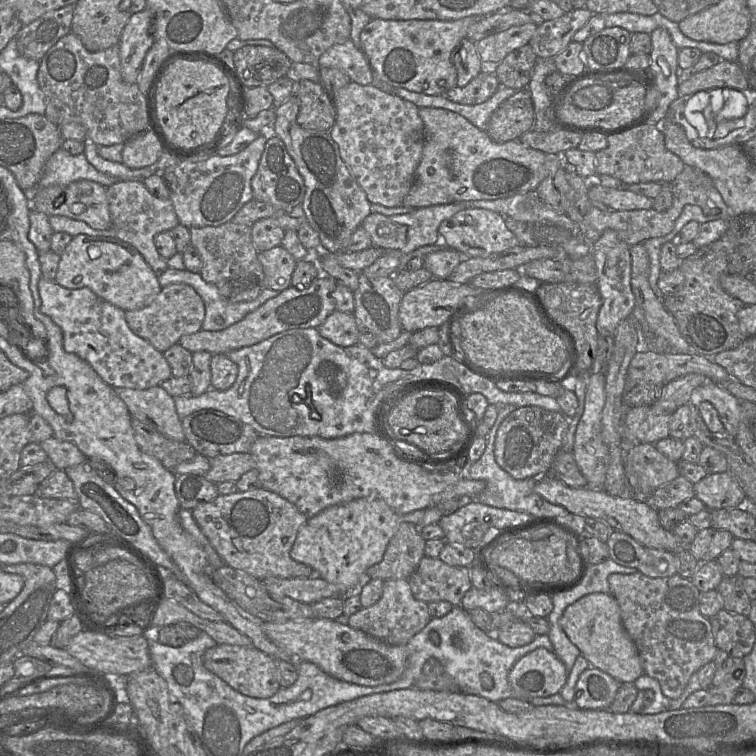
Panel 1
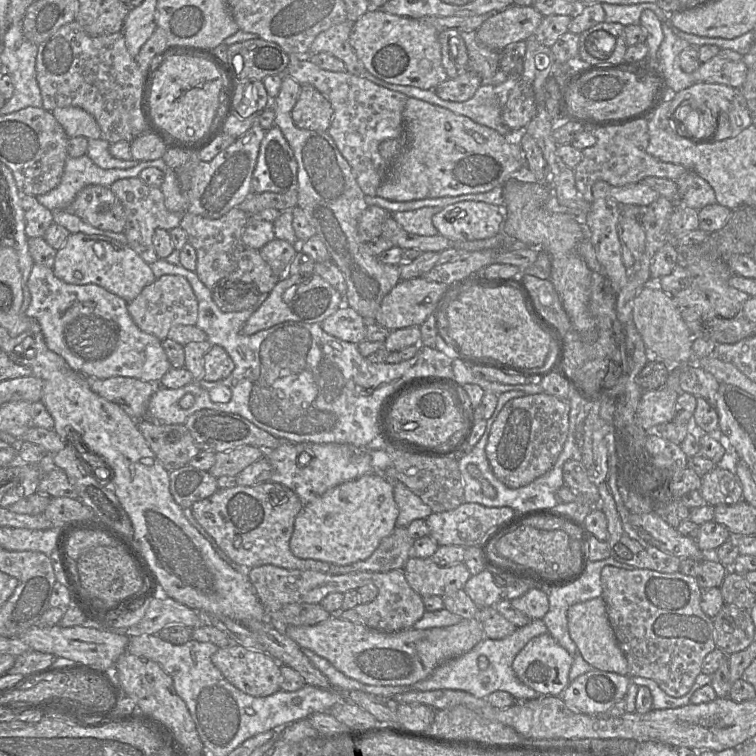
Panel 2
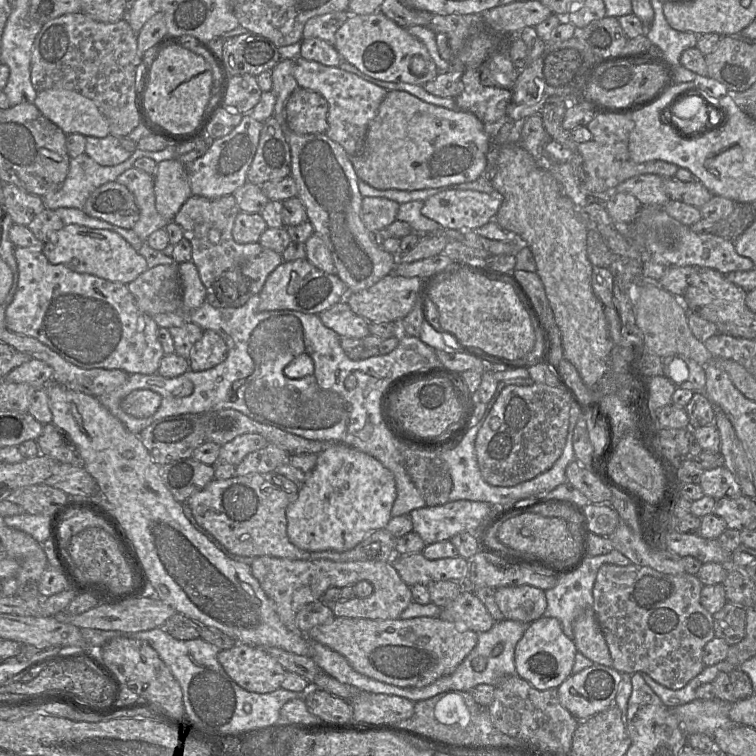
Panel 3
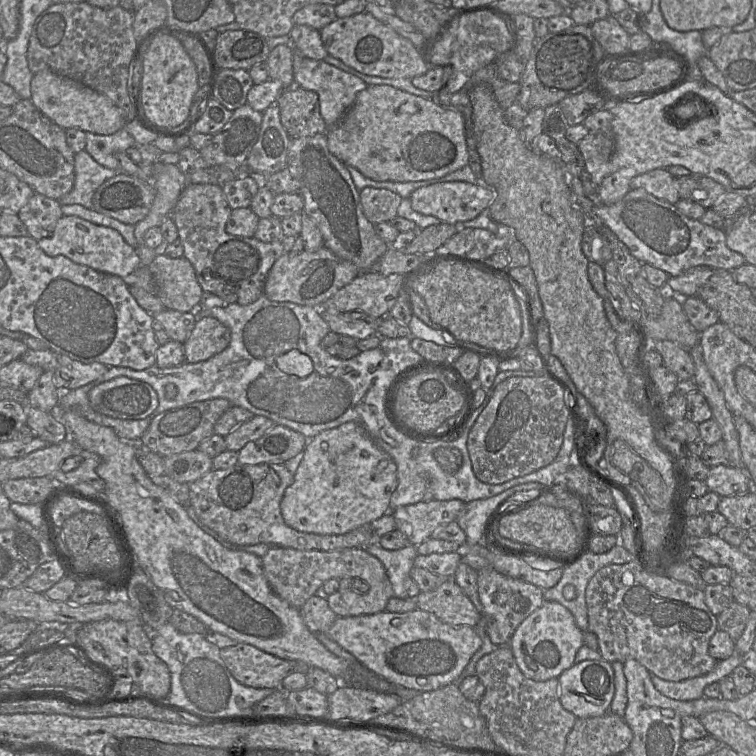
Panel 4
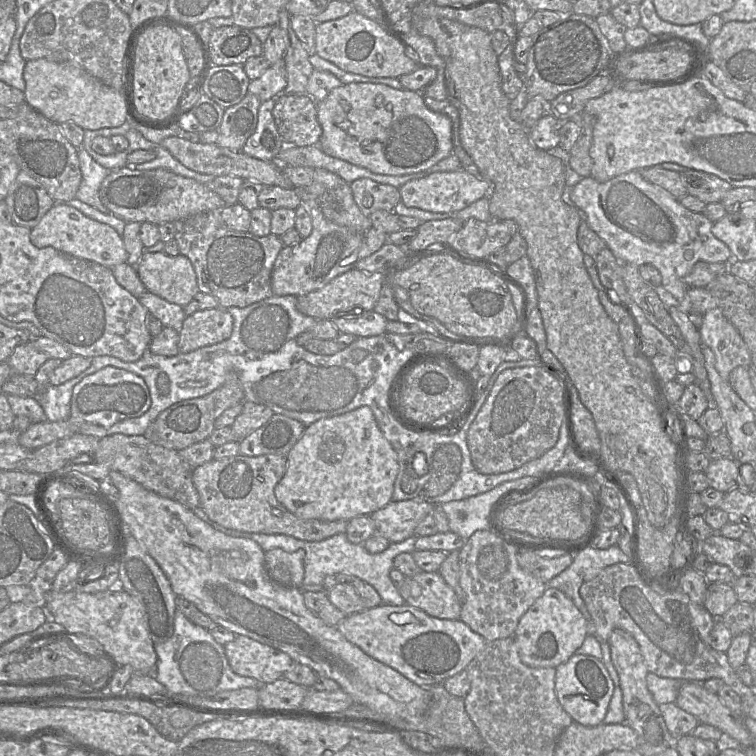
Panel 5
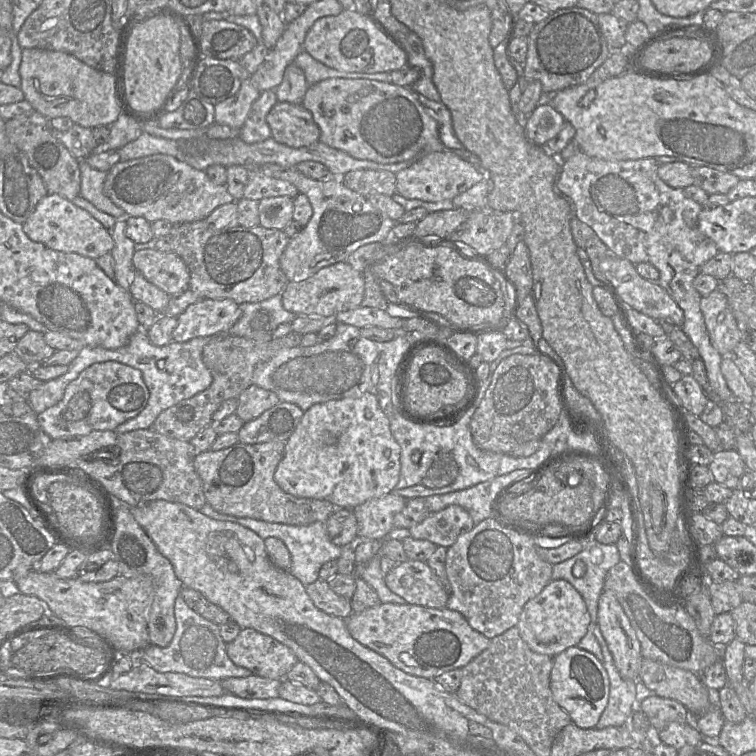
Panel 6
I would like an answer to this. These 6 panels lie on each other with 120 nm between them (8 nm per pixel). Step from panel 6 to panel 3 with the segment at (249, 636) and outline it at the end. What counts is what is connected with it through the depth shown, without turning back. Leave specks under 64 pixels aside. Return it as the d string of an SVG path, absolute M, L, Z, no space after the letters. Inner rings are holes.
M235 643L228 649L219 650L217 660L226 674L241 688L252 693L269 693L281 687L284 680L283 666L262 647Z

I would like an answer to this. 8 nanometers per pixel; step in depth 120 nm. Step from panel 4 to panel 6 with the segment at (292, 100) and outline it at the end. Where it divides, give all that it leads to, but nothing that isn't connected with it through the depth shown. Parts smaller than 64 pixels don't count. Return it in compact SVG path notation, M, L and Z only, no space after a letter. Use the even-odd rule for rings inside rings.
M278 102L267 114L266 121L272 138L289 147L300 148L320 141L320 128L302 104Z

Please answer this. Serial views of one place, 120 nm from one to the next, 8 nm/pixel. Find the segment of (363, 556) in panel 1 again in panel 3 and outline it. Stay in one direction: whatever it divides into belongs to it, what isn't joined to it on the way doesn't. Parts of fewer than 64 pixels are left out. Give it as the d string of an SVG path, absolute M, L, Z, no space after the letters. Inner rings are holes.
M335 444L318 454L310 478L299 488L297 499L288 506L287 535L296 547L312 552L345 552L353 549L369 534L385 529L391 520L397 498L393 473L376 458L345 444Z

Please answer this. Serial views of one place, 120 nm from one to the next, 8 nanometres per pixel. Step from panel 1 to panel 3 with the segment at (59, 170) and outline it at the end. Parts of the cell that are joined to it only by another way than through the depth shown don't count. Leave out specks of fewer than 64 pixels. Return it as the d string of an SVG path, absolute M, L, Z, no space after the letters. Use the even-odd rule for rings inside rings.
M169 144L165 149L157 152L137 148L133 153L131 153L131 157L115 166L102 166L86 153L73 158L70 157L68 174L62 187L55 193L48 193L42 196L43 202L46 208L51 210L56 210L60 207L77 208L83 210L88 197L96 188L108 182L116 181L118 176L120 176L124 171L134 167L134 163L138 158L147 157L154 160L156 163L164 160L176 159L176 148L177 146L172 144Z

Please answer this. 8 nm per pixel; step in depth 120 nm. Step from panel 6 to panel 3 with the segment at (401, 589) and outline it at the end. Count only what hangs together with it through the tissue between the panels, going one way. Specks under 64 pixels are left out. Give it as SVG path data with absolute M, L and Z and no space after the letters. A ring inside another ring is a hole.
M465 588L454 601L441 608L439 617L478 633L490 630L496 622L476 594Z

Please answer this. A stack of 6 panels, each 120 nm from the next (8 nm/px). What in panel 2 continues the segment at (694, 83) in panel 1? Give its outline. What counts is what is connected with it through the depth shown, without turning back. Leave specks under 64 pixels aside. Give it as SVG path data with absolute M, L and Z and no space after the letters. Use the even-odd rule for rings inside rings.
M721 49L693 73L695 82L718 83L741 89L747 76L743 55L730 49Z

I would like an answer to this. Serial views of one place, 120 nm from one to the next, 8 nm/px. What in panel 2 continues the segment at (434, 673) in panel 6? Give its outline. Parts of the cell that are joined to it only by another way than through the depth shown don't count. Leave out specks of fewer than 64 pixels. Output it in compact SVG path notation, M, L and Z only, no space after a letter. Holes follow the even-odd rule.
M332 614L327 620L312 626L288 625L282 631L301 648L314 651L327 659L337 670L347 677L373 686L407 686L429 677L441 664L457 658L470 651L485 638L484 628L477 618L463 618L459 623L446 627L429 629L409 628L398 632L387 633L365 627Z

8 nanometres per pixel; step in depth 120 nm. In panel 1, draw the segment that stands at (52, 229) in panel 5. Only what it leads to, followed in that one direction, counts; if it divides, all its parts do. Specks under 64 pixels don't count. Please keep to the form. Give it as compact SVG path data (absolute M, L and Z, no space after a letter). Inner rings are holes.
M74 236L60 255L55 282L68 289L89 288L98 297L124 311L142 309L157 297L162 287L157 273L131 244L113 236Z

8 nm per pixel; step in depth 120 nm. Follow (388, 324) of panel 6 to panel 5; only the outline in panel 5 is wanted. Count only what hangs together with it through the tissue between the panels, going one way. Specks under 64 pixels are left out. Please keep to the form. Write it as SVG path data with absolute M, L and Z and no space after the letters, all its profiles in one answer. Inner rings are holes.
M374 310L362 311L331 319L339 332L361 337L379 336L386 333L387 319Z

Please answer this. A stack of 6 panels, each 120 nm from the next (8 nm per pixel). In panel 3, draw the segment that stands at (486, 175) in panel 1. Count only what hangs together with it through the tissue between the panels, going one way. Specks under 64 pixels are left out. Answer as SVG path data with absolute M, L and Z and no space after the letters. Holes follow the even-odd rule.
M390 90L368 126L362 152L350 160L358 178L378 190L448 188L475 181L483 174L489 146L484 124L474 114L436 106L405 91Z

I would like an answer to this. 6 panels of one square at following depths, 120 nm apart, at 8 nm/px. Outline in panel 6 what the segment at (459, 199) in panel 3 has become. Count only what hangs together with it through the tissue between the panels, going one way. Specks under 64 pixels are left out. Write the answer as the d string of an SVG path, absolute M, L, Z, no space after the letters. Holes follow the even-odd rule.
M450 150L423 152L395 176L397 193L407 199L419 199L426 202L453 200L457 195L486 179L486 173L482 169L474 168Z

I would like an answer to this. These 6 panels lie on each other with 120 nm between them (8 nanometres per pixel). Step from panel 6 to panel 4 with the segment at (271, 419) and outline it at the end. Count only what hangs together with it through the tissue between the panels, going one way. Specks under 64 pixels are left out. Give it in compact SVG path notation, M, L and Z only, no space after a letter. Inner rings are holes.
M275 424L255 441L248 442L239 452L241 465L285 464L303 452L308 439L286 426Z

